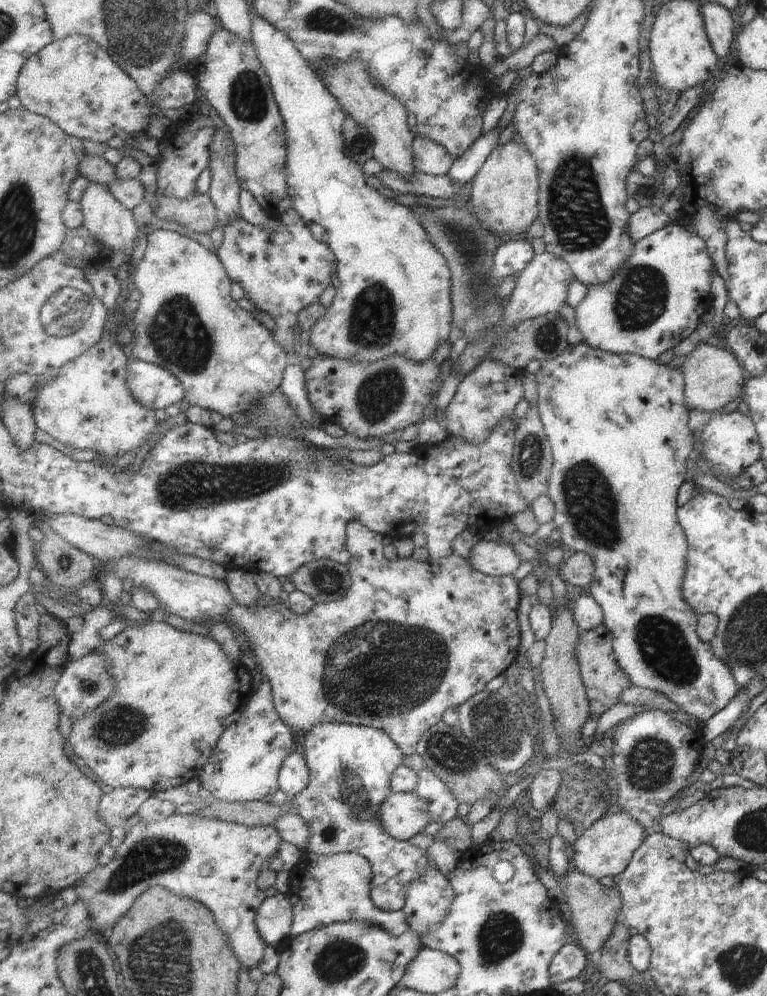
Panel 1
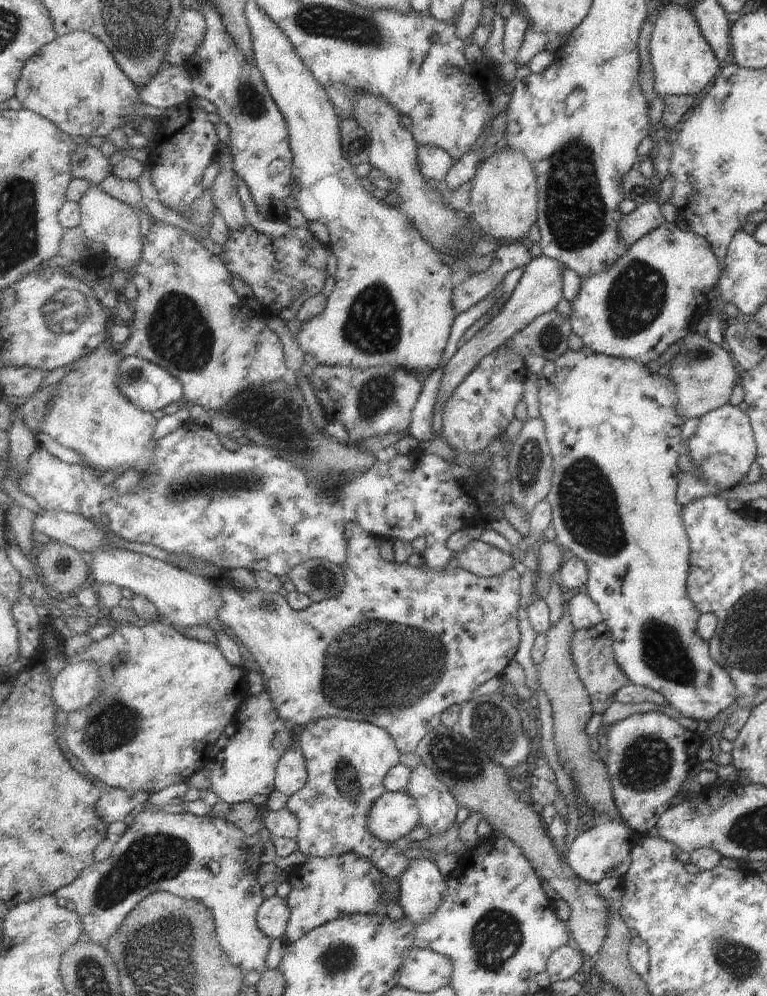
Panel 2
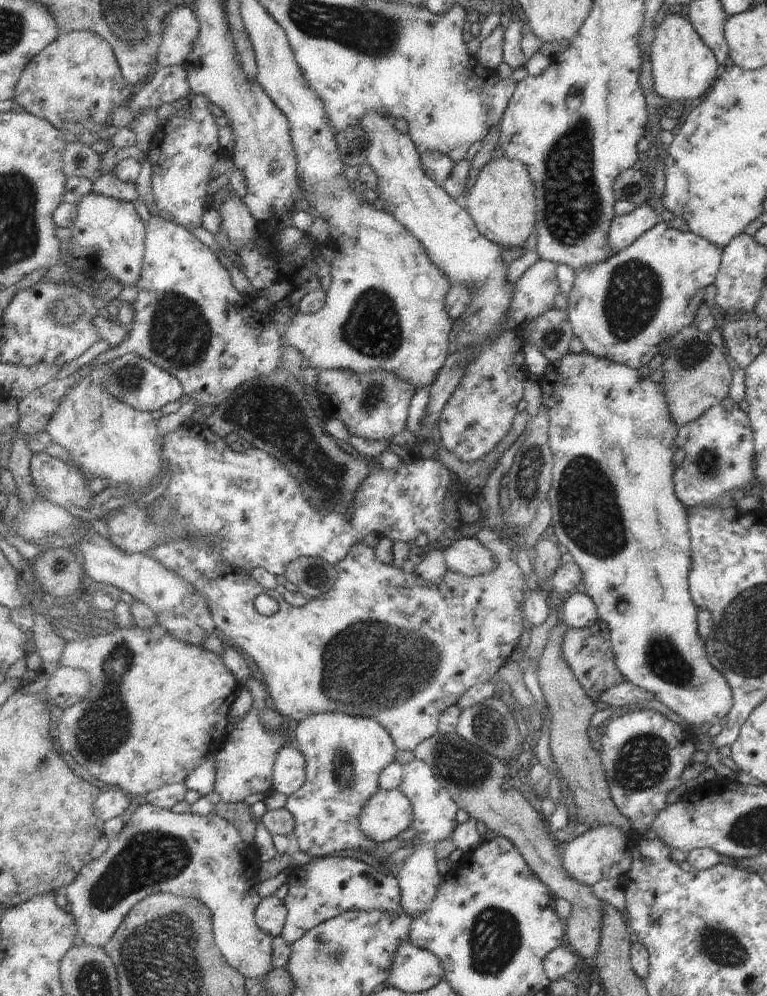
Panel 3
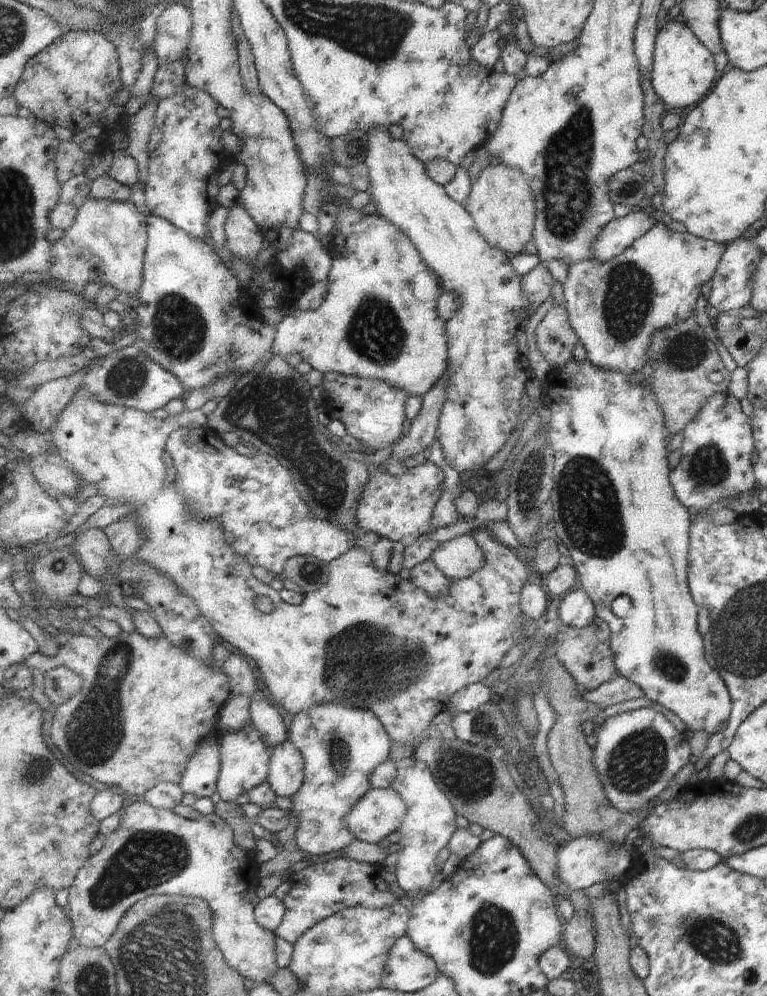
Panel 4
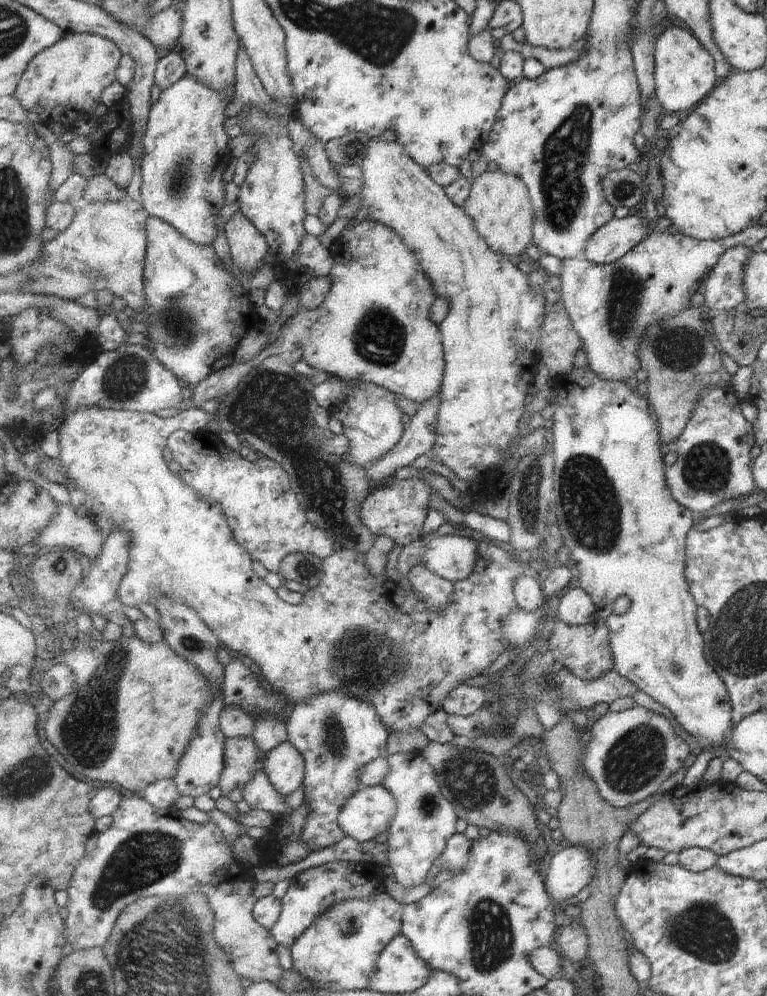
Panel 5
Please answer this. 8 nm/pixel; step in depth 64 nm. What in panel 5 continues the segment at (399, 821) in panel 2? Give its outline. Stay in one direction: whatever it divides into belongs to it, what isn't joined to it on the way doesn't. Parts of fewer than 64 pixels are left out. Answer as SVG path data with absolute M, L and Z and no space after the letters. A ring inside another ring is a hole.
M383 785L365 787L347 800L347 806L339 813L339 824L346 836L359 843L371 841L389 832L398 812L398 801L389 788Z

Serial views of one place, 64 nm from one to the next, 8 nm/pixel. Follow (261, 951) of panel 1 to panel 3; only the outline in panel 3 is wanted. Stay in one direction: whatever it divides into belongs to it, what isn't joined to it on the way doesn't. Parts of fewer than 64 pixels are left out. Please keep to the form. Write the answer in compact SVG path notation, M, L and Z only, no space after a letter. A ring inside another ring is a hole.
M139 801L126 816L125 828L119 836L109 840L108 849L91 864L83 867L73 884L56 894L70 901L80 935L79 942L104 947L111 942L115 932L122 926L127 915L148 896L171 893L185 898L202 900L214 912L214 934L218 947L227 962L247 978L263 980L273 966L273 937L259 928L256 912L262 903L257 896L260 882L260 856L256 844L247 844L235 825L217 813L199 816L195 813L176 813Z

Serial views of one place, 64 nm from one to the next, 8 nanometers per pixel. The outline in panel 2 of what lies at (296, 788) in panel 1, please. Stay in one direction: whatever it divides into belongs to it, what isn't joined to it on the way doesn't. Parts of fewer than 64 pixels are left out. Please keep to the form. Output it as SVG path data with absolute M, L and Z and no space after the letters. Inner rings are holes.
M288 751L279 762L275 787L285 797L294 796L300 792L309 780L306 758L301 751Z

